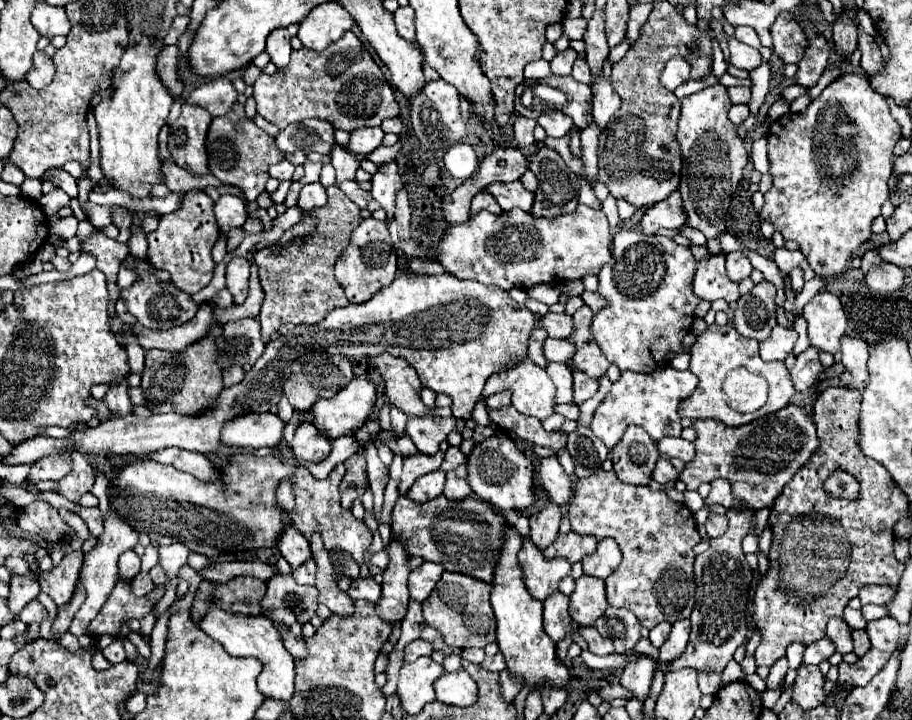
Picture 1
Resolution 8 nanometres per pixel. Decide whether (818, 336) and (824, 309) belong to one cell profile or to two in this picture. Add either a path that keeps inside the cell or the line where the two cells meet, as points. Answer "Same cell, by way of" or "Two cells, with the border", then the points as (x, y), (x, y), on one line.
Same cell, by way of (818, 323)

